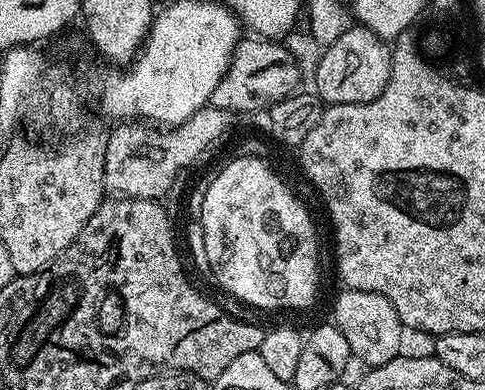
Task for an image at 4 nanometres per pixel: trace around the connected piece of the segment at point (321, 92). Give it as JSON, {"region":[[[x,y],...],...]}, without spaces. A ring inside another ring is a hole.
{"region":[[[351,24],[320,54],[323,55],[315,66],[315,86],[313,86],[320,102],[327,106],[365,104],[369,100],[377,100],[377,96],[385,92],[385,84],[389,84],[391,71],[391,46],[367,27]]]}

